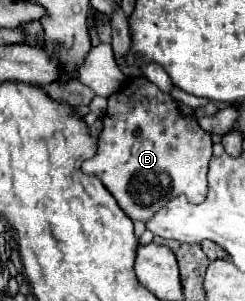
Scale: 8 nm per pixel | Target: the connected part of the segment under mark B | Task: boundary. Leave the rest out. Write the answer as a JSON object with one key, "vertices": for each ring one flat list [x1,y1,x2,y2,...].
{"vertices":[[144,76,132,78,132,82,112,94,108,98,108,108,104,114,104,128,98,136,98,152,82,164,84,174,96,176,102,180,102,184,108,188,108,192,114,194,120,208,132,218,142,220,152,218,160,206,170,202,172,198,184,194,192,204,198,204,208,194,208,162,212,158,212,138,206,130,200,128,196,116,182,114,178,102,164,94,158,86,152,86]]}

